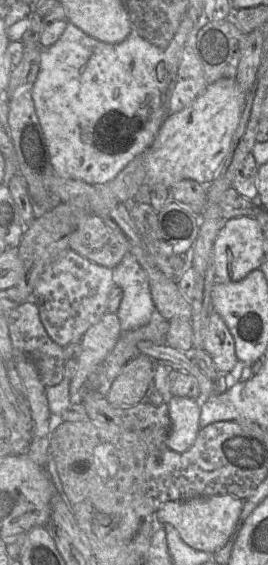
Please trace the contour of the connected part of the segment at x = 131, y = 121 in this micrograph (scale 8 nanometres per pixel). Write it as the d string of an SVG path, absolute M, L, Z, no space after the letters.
M70 22L54 44L42 48L32 99L55 175L88 184L105 184L137 155L147 151L168 114L155 76L155 67L163 60L163 50L134 31L121 43L105 43Z

